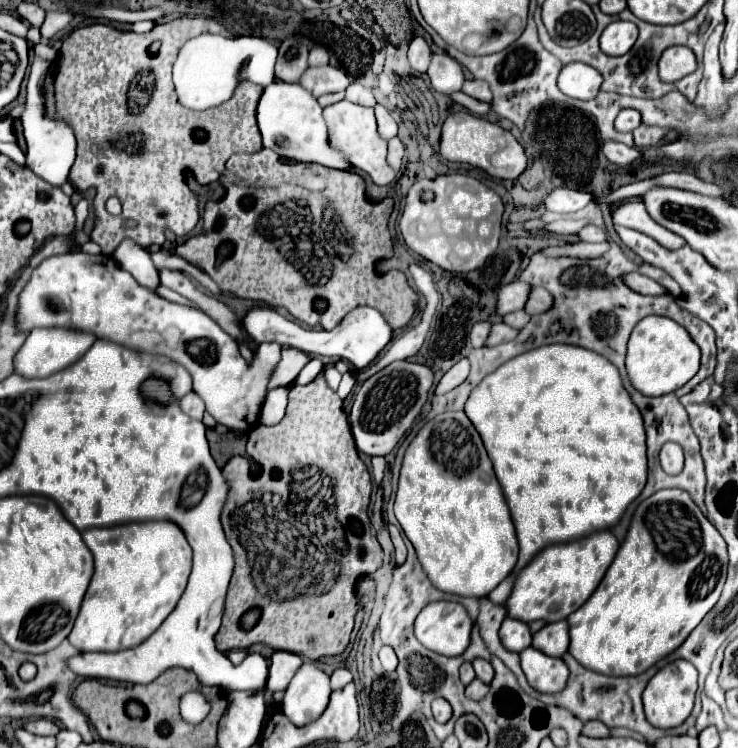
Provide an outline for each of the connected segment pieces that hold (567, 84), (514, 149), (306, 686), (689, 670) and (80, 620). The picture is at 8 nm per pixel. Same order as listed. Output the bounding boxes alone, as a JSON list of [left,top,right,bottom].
[[557,62,601,100],[441,112,527,180],[281,660,329,726],[643,660,697,728],[67,522,191,652]]

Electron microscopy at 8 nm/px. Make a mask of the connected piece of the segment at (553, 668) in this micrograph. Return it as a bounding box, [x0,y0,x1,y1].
[521,646,569,692]

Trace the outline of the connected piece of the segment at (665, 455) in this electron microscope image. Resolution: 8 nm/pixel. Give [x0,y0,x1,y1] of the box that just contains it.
[661,442,683,476]

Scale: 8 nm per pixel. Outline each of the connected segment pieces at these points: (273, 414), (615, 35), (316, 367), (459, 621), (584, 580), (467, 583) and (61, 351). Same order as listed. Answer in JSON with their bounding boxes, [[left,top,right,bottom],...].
[[259,386,289,426],[601,22,637,56],[293,358,323,384],[415,602,471,656],[505,530,619,622],[395,412,519,598],[15,330,97,378]]

